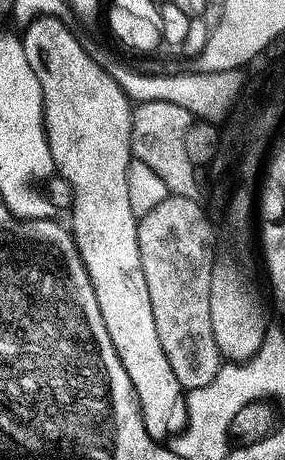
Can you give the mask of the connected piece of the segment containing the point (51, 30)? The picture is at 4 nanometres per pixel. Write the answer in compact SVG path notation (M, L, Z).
M39 16L27 26L28 29L22 33L25 53L30 61L30 67L37 73L38 79L41 81L41 91L44 99L44 125L47 129L47 138L50 151L53 153L53 161L56 164L55 172L59 176L64 177L69 181L70 187L73 188L74 206L70 212L72 225L70 224L70 232L72 238L76 241L76 246L80 252L80 257L84 260L86 271L106 271L108 277L98 277L98 275L90 275L92 286L94 287L94 295L98 295L98 307L102 307L102 319L106 323L106 331L110 335L110 339L114 343L114 351L118 351L118 359L122 359L122 367L126 367L126 375L130 375L130 383L134 383L134 391L138 395L138 403L140 404L140 414L144 420L144 426L152 440L160 443L169 436L168 428L172 425L172 420L176 417L176 408L181 408L182 405L182 390L178 379L174 376L174 371L170 371L170 361L166 359L166 353L162 351L162 343L158 343L158 327L154 327L154 307L150 303L150 287L146 287L146 271L142 271L142 251L138 247L138 218L134 215L134 211L130 207L130 187L128 186L128 172L130 171L130 163L133 161L132 156L132 110L134 105L129 101L122 88L118 87L114 79L110 77L91 58L85 49L85 42L76 38L71 28L65 25L63 21L54 17Z

